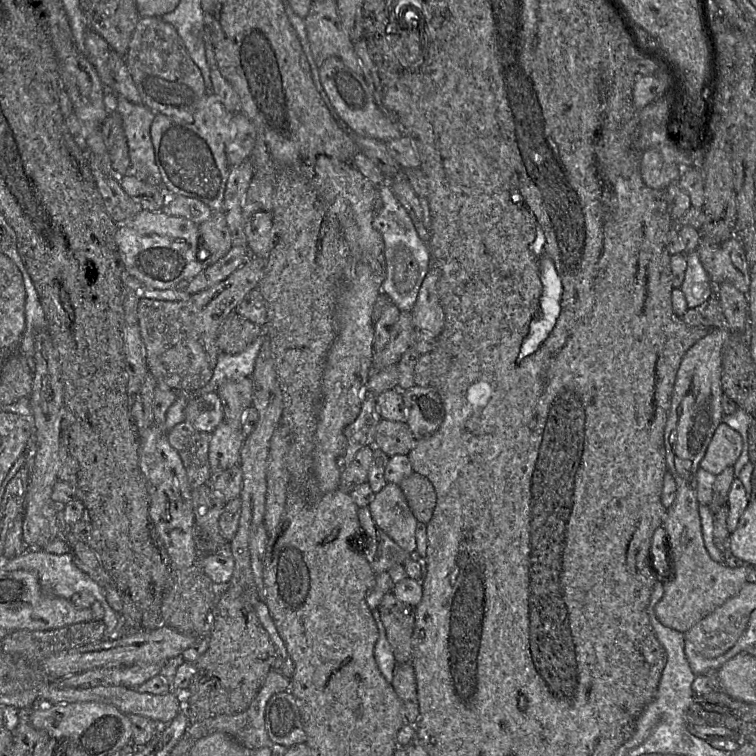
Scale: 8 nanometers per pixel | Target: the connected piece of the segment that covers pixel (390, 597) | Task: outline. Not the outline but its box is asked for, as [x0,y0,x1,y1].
[379,592,415,665]

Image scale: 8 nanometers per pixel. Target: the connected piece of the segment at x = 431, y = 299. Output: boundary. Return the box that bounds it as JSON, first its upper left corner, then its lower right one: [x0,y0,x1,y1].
[412,254,444,337]

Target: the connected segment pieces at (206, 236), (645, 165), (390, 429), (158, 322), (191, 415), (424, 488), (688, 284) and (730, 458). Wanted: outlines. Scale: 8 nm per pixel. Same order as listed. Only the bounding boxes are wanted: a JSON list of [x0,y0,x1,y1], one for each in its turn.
[[199,211,232,266],[641,148,682,190],[374,419,415,457],[137,255,266,393],[184,392,224,433],[399,471,437,525],[680,250,715,309],[699,422,741,476]]

